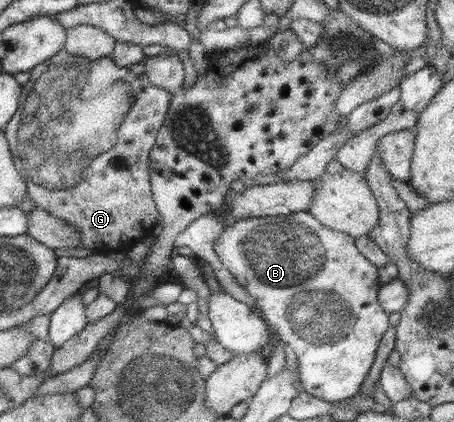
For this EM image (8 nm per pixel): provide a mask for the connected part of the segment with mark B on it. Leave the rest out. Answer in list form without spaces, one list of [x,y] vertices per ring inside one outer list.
[[[301,210],[288,216],[238,219],[232,226],[227,226],[223,230],[220,238],[214,244],[214,250],[224,263],[224,266],[234,275],[236,282],[243,286],[252,295],[252,298],[256,299],[260,314],[267,322],[269,329],[277,332],[278,338],[293,348],[299,360],[299,378],[301,378],[303,390],[312,396],[316,396],[316,398],[321,398],[323,401],[331,403],[355,396],[361,389],[365,376],[368,376],[372,366],[376,365],[373,360],[376,356],[377,348],[382,340],[382,335],[390,326],[389,312],[384,310],[379,301],[379,288],[382,283],[378,278],[379,267],[372,264],[358,250],[355,239],[348,234],[336,232],[336,230],[324,226],[313,214],[310,214],[310,211]]]

